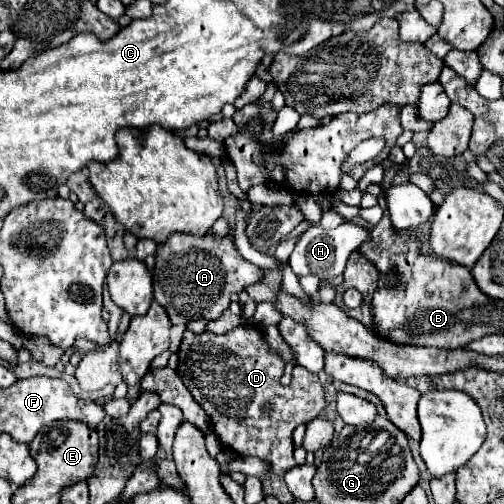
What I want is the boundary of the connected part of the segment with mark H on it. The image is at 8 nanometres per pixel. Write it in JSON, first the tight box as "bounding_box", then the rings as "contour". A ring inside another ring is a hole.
{"bounding_box":[288,222,368,278],"contour":[[[344,222],[334,230],[326,230],[322,226],[310,226],[298,240],[288,264],[294,270],[296,276],[306,276],[306,274],[314,274],[316,278],[334,278],[340,276],[344,272],[346,260],[348,256],[358,250],[358,246],[362,242],[366,242],[368,234],[366,230],[362,230],[362,226],[356,226],[352,222]]]}

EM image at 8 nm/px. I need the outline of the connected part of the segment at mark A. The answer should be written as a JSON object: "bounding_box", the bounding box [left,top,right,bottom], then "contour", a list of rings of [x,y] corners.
{"bounding_box":[154,234,262,324],"contour":[[[172,234],[156,254],[154,300],[164,306],[172,324],[188,324],[198,318],[212,322],[228,310],[232,294],[260,280],[262,270],[238,254],[232,236],[216,238],[214,234],[206,234],[194,238],[190,234]]]}

